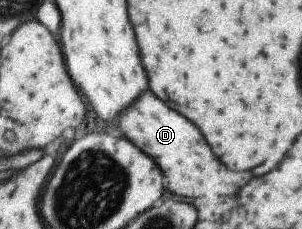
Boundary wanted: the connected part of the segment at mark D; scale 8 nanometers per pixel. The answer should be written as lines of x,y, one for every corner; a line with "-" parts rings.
145,90
145,94
139,94
129,106
119,111
116,119
116,125
121,130
123,138
153,159
162,172
167,189
181,198
205,195
229,197
249,178
249,174
231,172
221,162
217,162
199,130
193,124
189,124
189,120
185,120
181,114
167,108
149,90

